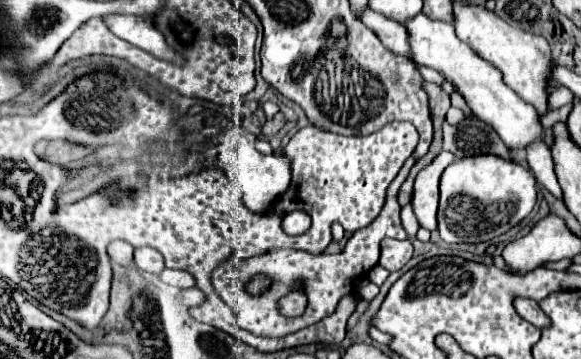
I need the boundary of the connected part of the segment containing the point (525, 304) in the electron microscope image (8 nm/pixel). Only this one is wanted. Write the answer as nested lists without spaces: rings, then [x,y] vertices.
[[[516,299],[514,307],[520,317],[524,317],[528,323],[536,325],[538,329],[546,329],[546,325],[550,323],[550,317],[546,317],[546,313],[542,313],[540,305],[532,299]]]

